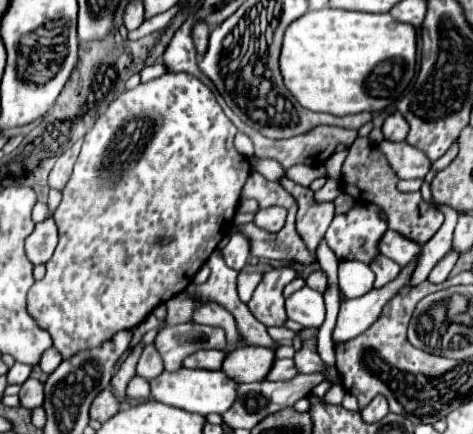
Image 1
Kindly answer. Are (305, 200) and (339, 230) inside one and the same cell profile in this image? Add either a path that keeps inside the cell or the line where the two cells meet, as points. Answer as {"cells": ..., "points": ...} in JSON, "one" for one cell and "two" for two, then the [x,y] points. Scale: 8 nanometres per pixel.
{"cells":"two","points":[[324,239],[325,232],[327,231],[327,228],[329,228],[329,226],[331,225],[331,222],[333,221],[333,218],[336,215]]}

